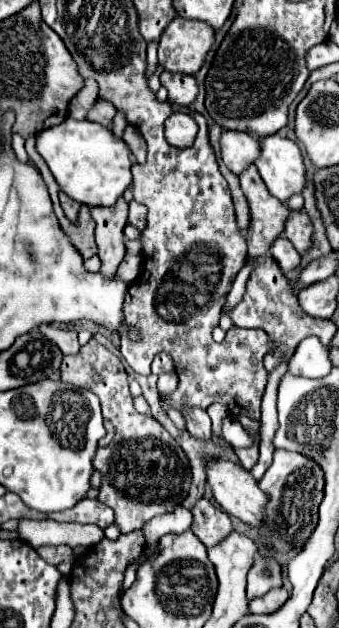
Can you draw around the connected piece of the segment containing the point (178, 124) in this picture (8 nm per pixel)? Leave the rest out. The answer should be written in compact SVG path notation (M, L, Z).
M175 112L165 120L164 133L167 142L171 142L175 148L187 148L197 136L197 122L189 114Z

